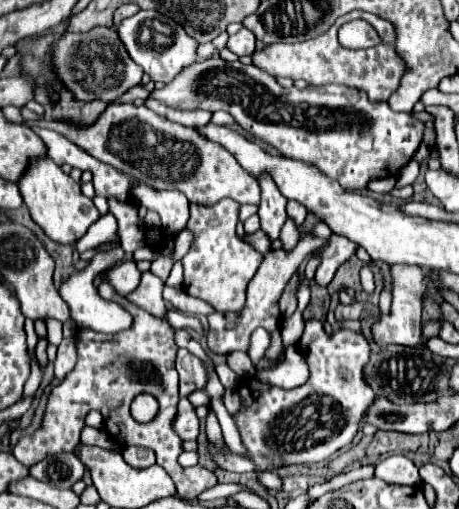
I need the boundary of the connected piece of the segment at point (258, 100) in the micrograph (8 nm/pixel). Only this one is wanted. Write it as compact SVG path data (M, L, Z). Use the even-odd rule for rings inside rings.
M220 56L208 58L204 62L194 62L192 66L184 68L172 82L168 82L162 90L154 90L150 98L156 98L172 108L182 110L224 110L246 132L272 144L282 156L312 162L324 174L334 178L344 190L362 190L374 178L396 176L412 160L414 152L422 142L424 132L424 124L412 114L394 112L388 102L370 102L366 94L362 94L362 90L354 90L340 84L308 86L304 90L292 86L286 90L270 74L262 72L254 64L246 66L238 60L224 62Z

